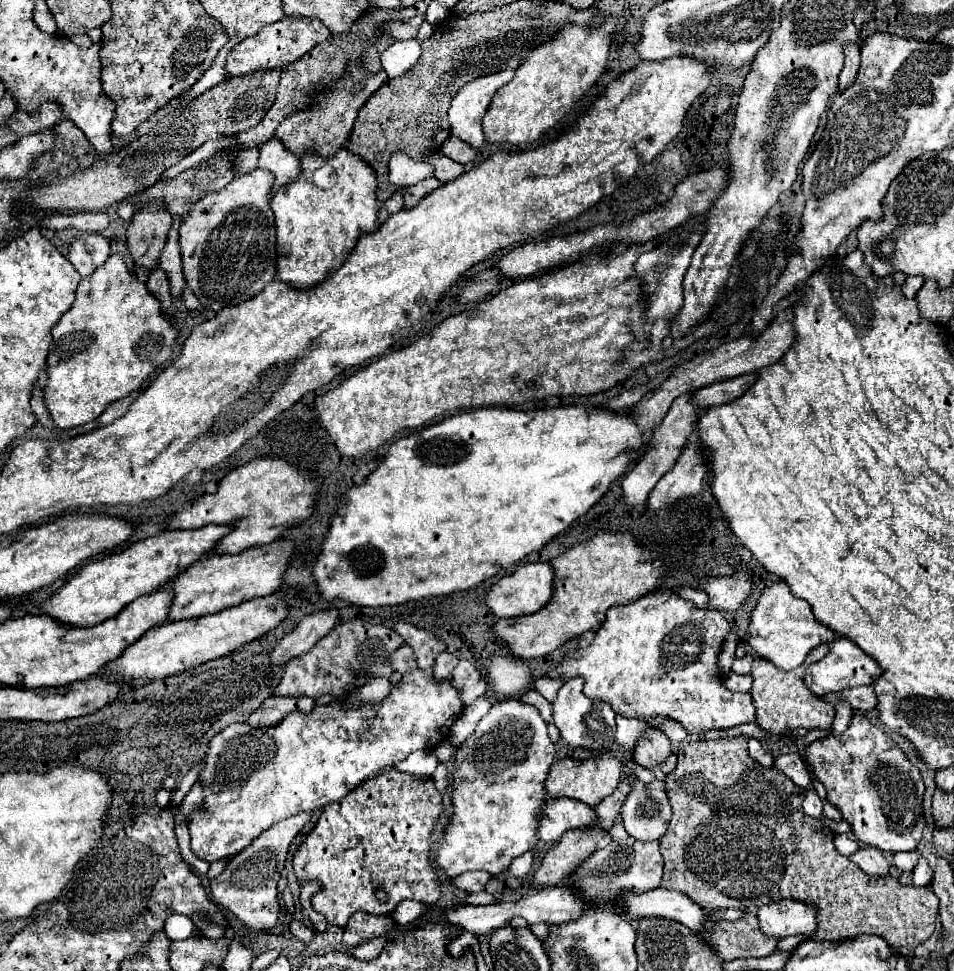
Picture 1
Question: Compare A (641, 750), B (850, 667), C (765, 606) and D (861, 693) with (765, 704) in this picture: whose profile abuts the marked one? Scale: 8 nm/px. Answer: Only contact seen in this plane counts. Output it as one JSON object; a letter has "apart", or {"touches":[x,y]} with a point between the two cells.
{"A":"apart","B":{"touches":[804,674]},"C":{"touches":[795,667]},"D":{"touches":[827,702]}}

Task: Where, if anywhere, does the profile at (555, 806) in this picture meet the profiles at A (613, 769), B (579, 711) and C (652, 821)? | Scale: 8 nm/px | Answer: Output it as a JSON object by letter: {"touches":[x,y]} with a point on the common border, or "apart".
{"A":{"touches":[571,798]},"B":"apart","C":"apart"}

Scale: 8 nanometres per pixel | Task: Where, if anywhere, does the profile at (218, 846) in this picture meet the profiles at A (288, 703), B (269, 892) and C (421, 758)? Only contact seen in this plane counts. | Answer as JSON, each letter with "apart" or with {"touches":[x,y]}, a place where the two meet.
{"A":{"touches":[281,721]},"B":{"touches":[268,828]},"C":{"touches":[411,753]}}

